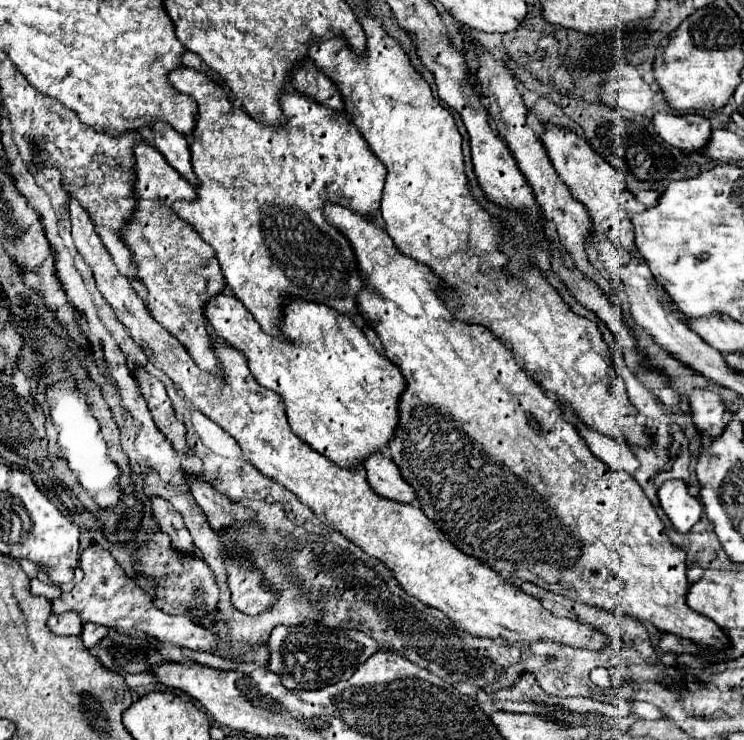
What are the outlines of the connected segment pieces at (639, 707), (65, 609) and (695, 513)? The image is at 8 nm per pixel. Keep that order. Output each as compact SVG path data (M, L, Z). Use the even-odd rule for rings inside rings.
M629 701L629 705L631 705L631 713L641 719L661 719L661 711L655 705L641 701Z
M99 545L87 547L81 557L79 557L81 569L85 573L83 581L75 585L69 593L61 593L61 597L53 599L53 613L77 613L85 623L97 623L105 625L109 629L117 631L141 631L145 635L151 635L159 639L161 643L171 643L175 647L185 647L191 651L207 651L207 653L217 653L221 639L207 631L201 625L195 625L193 621L187 621L187 617L175 617L163 613L151 597L119 567L119 563L113 559L113 555Z
M665 481L657 491L657 497L677 533L689 533L701 519L703 507L697 497L687 493L687 485L683 481Z

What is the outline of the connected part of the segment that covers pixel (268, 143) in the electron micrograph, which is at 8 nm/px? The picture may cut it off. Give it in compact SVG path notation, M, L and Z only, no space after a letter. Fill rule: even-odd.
M177 67L169 73L169 81L177 91L189 95L197 103L195 127L189 137L191 165L197 177L197 199L175 201L173 211L183 221L191 223L191 227L201 233L201 239L215 249L225 283L233 295L247 307L265 333L279 333L277 317L287 295L329 305L343 315L357 313L355 299L361 281L353 249L349 241L323 219L323 203L335 201L363 215L375 215L379 209L379 193L387 169L383 169L383 163L371 153L359 129L355 129L343 113L295 89L285 89L279 95L285 123L267 125L249 117L243 108L234 113L225 91L209 85L209 77L195 69Z

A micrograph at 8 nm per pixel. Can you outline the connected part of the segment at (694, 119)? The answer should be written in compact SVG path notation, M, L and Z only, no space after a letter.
M655 113L653 127L655 127L655 133L665 143L681 151L699 149L699 145L707 141L707 133L711 133L709 121L703 115L695 115L695 113L685 113L685 115Z

